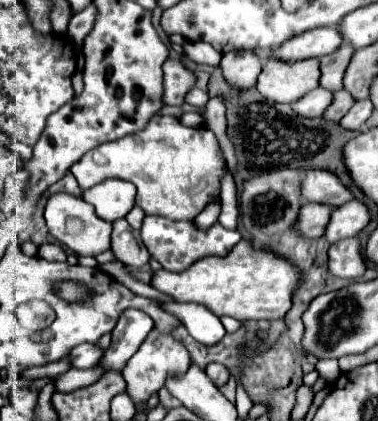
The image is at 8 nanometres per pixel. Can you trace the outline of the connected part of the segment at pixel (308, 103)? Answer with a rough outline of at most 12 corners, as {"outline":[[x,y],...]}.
{"outline":[[316,87],[292,103],[298,115],[324,115],[332,103],[330,89]]}

